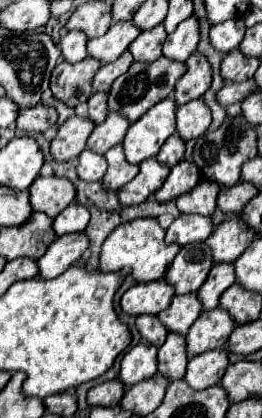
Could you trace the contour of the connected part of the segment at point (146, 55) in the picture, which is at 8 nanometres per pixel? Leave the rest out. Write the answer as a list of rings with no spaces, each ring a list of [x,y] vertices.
[[[158,24],[158,26],[152,28],[152,30],[140,32],[140,36],[130,44],[128,50],[132,52],[132,58],[138,60],[138,62],[154,62],[154,60],[160,58],[160,54],[162,54],[160,42],[164,44],[164,38],[166,38],[164,26]]]

